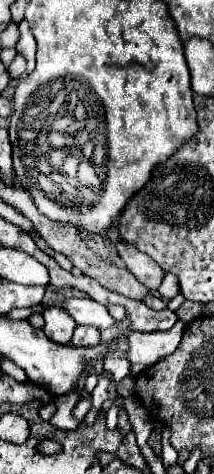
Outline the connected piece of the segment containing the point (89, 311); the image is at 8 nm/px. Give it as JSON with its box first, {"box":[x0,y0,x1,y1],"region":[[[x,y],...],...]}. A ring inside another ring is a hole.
{"box":[64,297,116,329],"region":[[[72,297],[64,303],[64,309],[70,311],[70,315],[74,317],[74,321],[78,325],[92,325],[92,327],[98,327],[98,329],[108,329],[116,323],[116,319],[112,319],[108,309],[94,299]]]}

